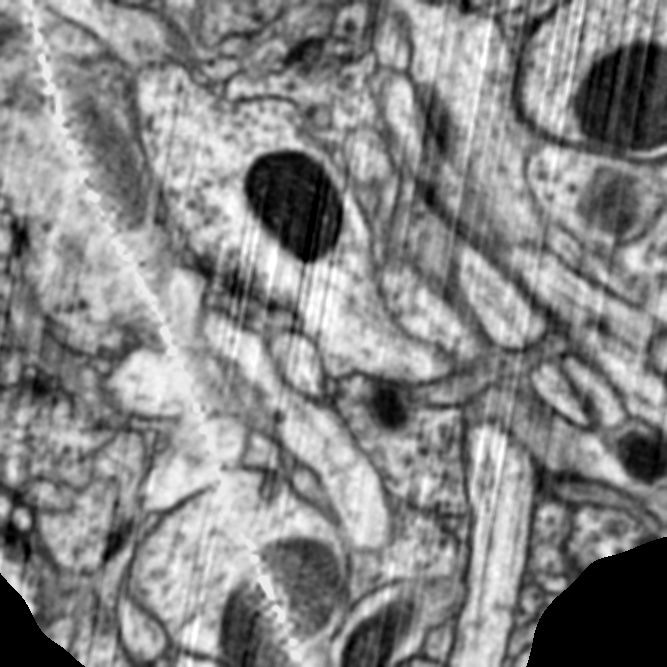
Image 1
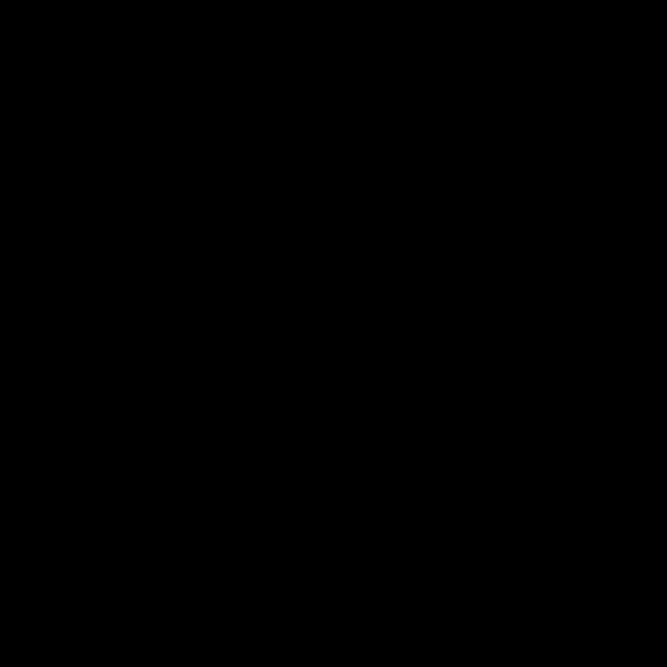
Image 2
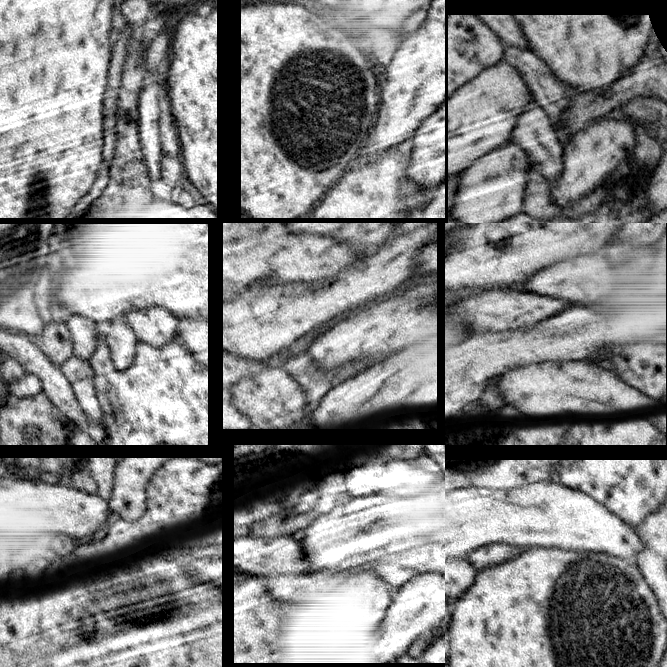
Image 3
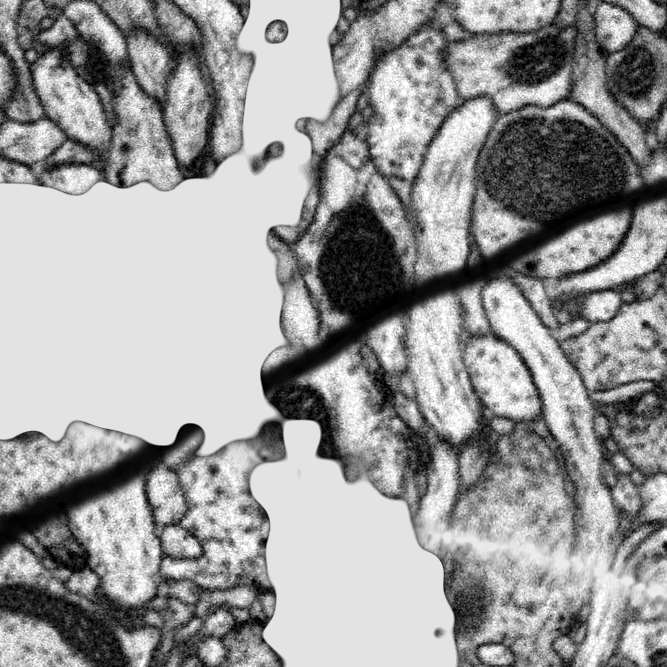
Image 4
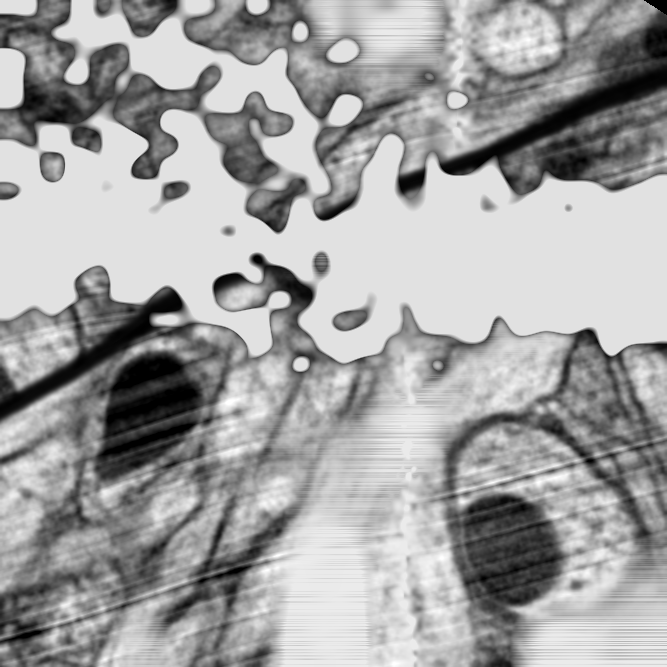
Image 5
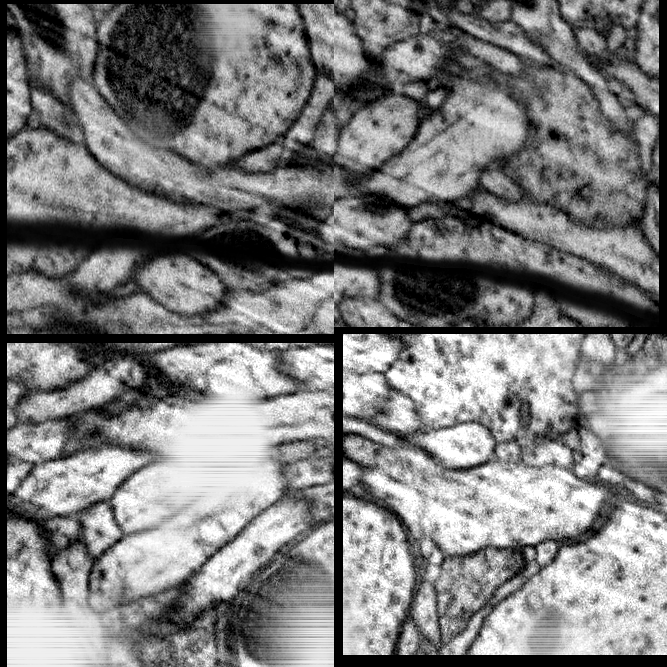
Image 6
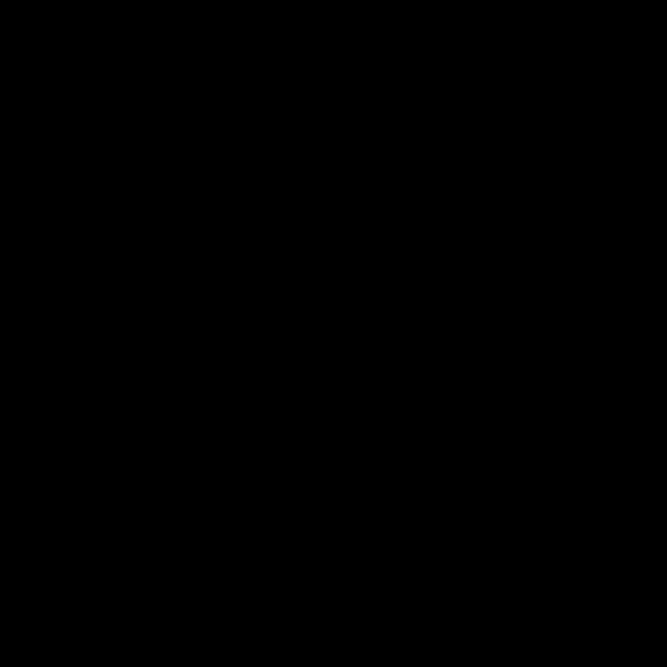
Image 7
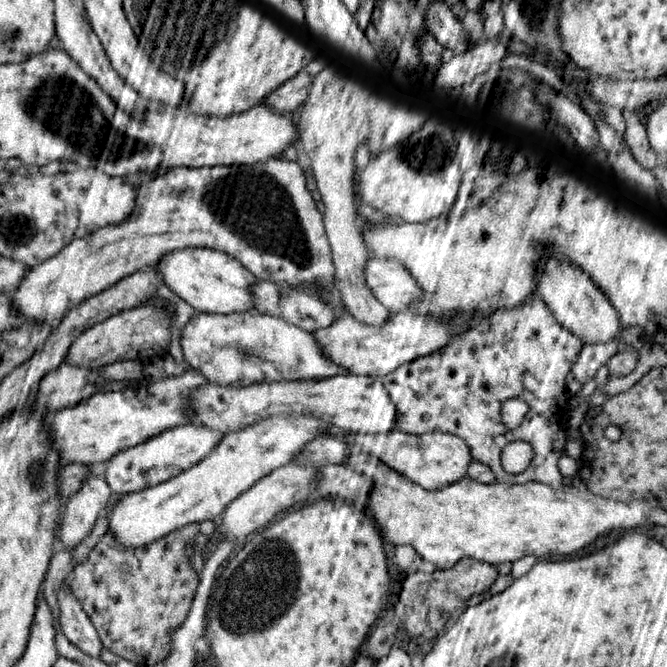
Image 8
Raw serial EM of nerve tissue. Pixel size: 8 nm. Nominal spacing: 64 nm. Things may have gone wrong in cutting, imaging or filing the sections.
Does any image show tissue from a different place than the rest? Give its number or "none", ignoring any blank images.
none

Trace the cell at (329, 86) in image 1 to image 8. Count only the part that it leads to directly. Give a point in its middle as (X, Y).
(460, 390)

